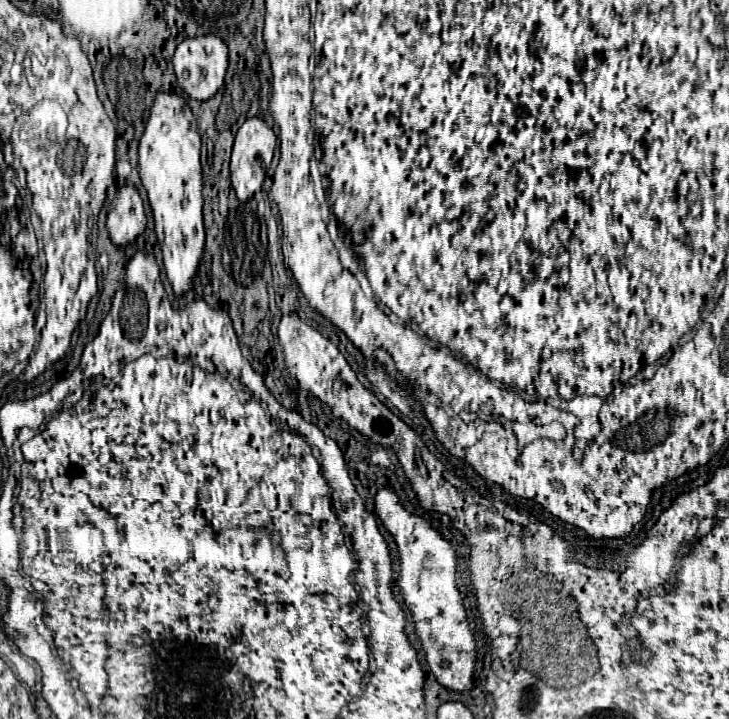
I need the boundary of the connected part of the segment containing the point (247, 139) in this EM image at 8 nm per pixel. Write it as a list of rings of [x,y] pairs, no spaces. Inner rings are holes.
[[[259,117],[247,119],[235,137],[235,145],[233,145],[233,153],[231,153],[231,185],[239,197],[239,201],[247,201],[251,199],[263,185],[265,179],[265,163],[273,159],[273,151],[275,151],[275,133],[271,127],[267,127],[267,123]]]

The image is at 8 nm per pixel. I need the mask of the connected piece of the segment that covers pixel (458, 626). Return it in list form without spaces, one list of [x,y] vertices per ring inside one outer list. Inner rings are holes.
[[[381,489],[375,497],[375,513],[395,537],[399,549],[399,587],[407,609],[413,615],[417,637],[427,653],[427,663],[437,681],[453,691],[467,691],[473,683],[475,639],[469,631],[465,607],[455,587],[455,549],[425,519],[407,513],[397,495]]]

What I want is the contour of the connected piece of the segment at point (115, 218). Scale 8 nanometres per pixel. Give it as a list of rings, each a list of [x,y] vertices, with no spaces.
[[[121,187],[115,197],[115,205],[107,215],[107,231],[117,247],[131,245],[145,231],[143,199],[135,187]]]

